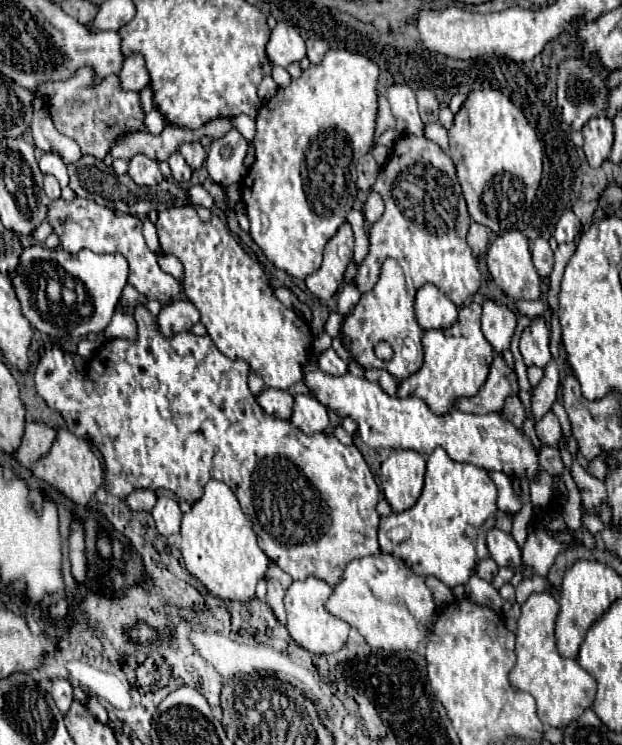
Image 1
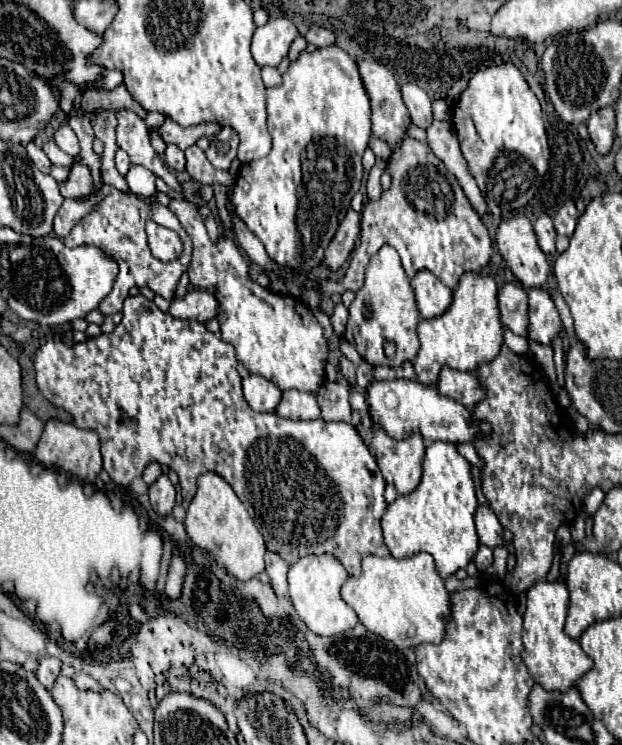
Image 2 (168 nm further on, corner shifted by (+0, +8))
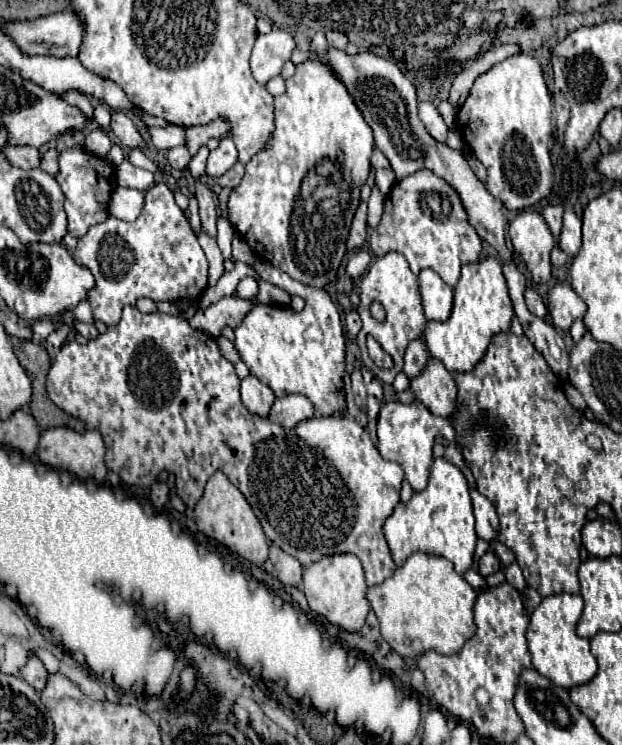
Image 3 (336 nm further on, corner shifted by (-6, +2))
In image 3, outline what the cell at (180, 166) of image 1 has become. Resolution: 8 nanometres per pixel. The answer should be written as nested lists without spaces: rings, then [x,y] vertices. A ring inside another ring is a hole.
[[[174,147],[174,149],[168,151],[168,163],[170,163],[174,169],[178,169],[178,171],[182,171],[182,169],[188,167],[190,157],[192,157],[192,155],[188,153],[186,147]]]

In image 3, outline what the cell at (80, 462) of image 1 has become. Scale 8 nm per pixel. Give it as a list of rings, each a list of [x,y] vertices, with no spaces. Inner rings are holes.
[[[52,427],[52,429],[46,429],[40,437],[40,443],[38,443],[38,457],[42,463],[54,467],[54,469],[62,469],[62,471],[68,471],[68,473],[74,473],[76,477],[84,479],[84,481],[96,481],[96,483],[102,483],[106,479],[106,463],[104,463],[104,441],[102,441],[102,435],[98,431],[84,431],[84,433],[78,433],[74,429],[68,429],[68,427]]]

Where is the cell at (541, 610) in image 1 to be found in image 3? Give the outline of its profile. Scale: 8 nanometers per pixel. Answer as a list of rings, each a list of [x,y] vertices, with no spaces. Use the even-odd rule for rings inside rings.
[[[572,593],[548,595],[542,599],[542,603],[532,613],[528,633],[526,633],[534,669],[540,675],[548,677],[554,685],[560,685],[564,689],[572,689],[576,685],[588,683],[598,671],[596,659],[590,653],[588,639],[582,639],[576,635],[576,623],[580,615],[582,615],[580,595],[572,595]]]

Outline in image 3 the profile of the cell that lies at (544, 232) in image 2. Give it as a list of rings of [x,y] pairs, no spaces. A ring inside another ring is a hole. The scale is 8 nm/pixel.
[[[548,205],[548,207],[542,211],[542,217],[544,217],[546,225],[550,227],[552,235],[558,239],[560,229],[562,229],[562,207],[560,207],[560,205]]]

